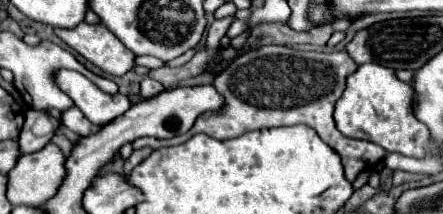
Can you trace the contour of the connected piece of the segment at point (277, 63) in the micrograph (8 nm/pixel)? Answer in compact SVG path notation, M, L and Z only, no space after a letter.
M258 47L244 55L238 55L226 69L222 69L212 85L224 97L224 107L206 117L200 115L192 129L186 135L174 139L152 139L142 137L136 139L132 145L134 149L142 147L170 147L188 141L190 137L204 133L214 139L232 139L240 137L254 129L264 127L280 127L280 125L298 125L304 123L312 127L318 137L328 143L340 157L346 171L346 179L354 181L356 175L364 169L372 169L386 157L386 151L370 141L358 141L344 137L334 125L334 103L340 99L346 77L356 71L354 59L346 51L332 51L332 53L316 53L316 51L296 51L292 47Z

